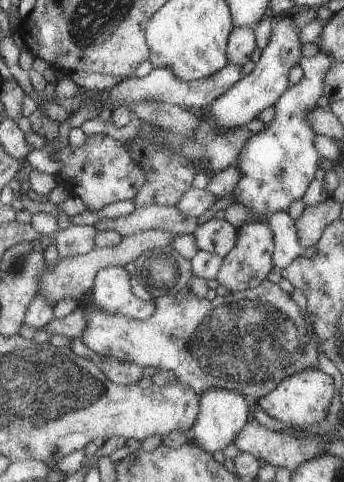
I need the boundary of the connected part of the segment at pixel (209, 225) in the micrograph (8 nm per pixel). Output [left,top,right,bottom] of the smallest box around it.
[195,219,237,258]

